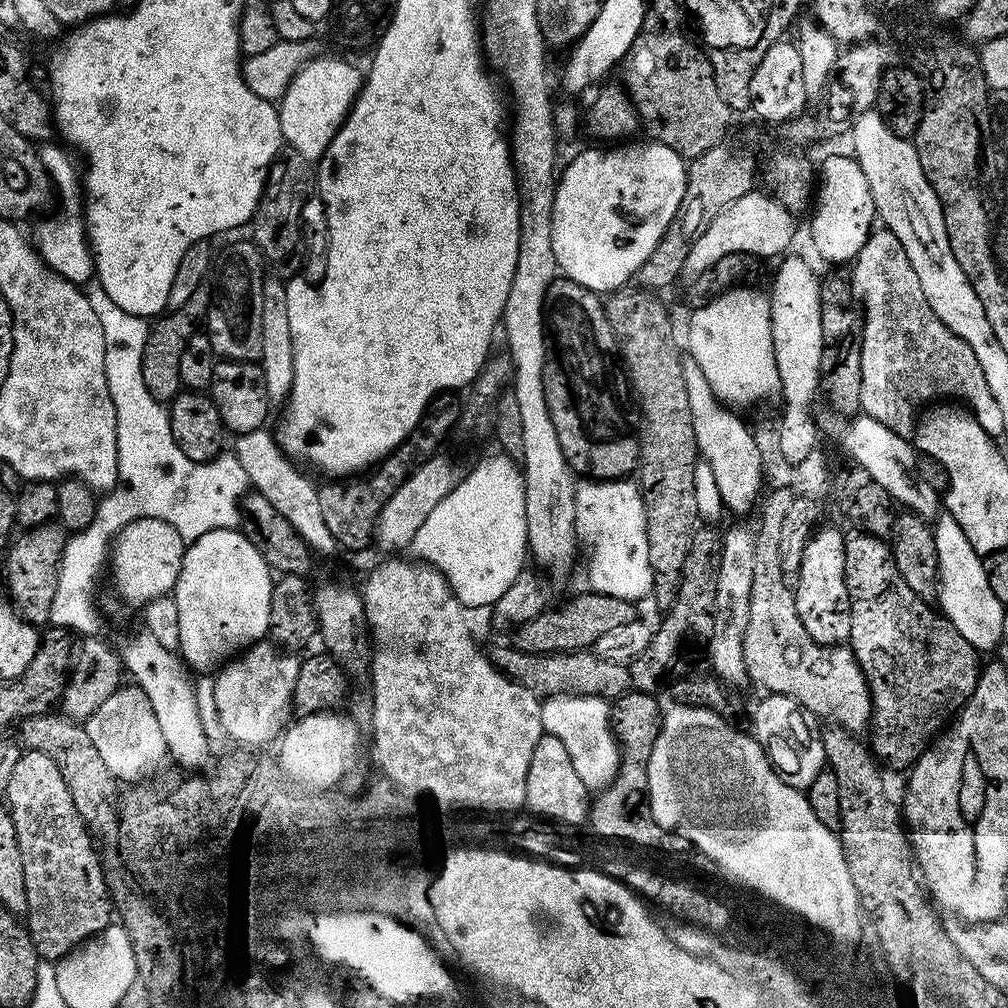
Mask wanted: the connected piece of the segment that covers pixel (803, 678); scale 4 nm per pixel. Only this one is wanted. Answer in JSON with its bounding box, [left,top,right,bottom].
[742,488,872,734]

